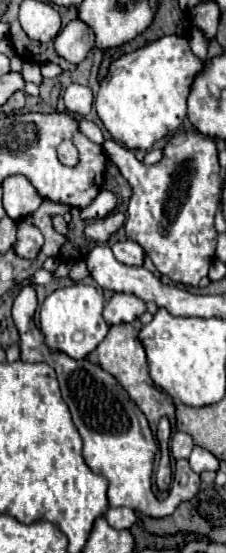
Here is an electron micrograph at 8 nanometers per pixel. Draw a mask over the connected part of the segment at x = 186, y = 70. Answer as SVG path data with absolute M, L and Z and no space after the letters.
M182 36L158 38L156 42L114 60L96 98L98 116L112 140L130 150L150 150L154 142L176 132L186 118L186 98L194 76L200 70L202 60L192 54L188 40Z

